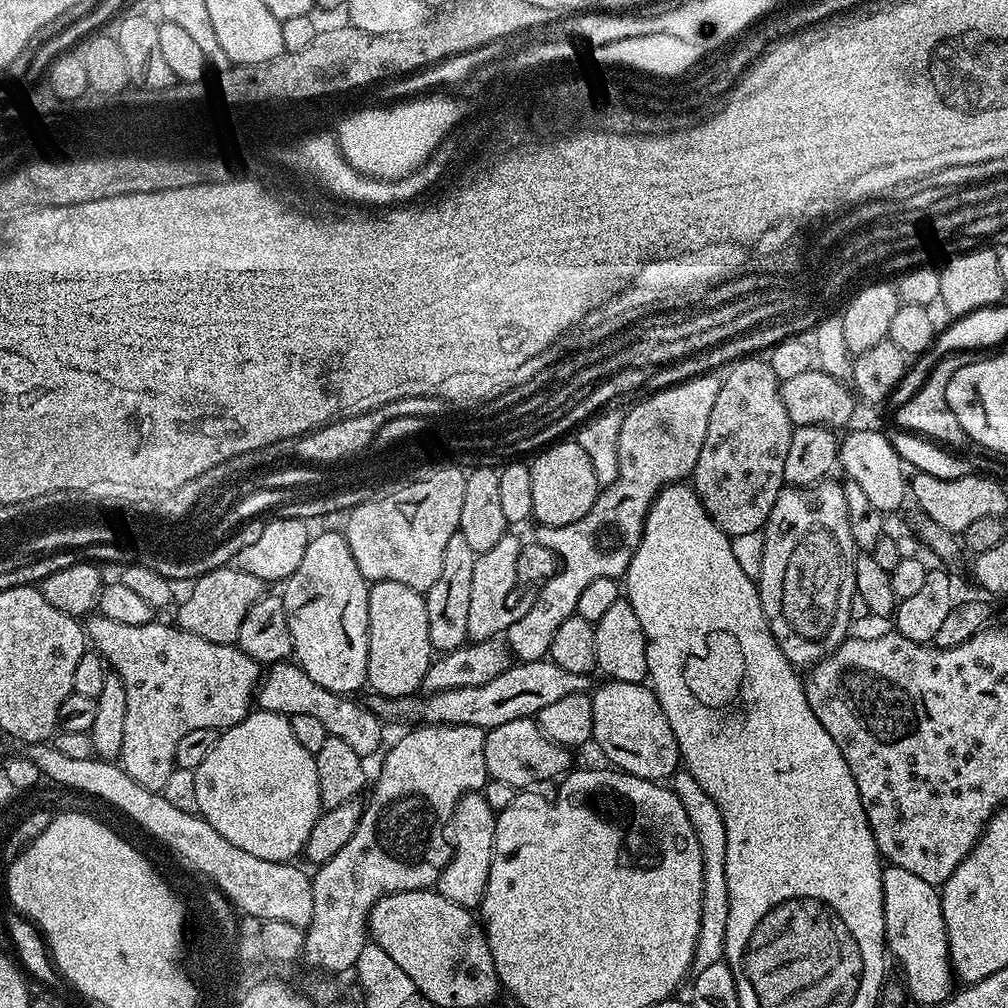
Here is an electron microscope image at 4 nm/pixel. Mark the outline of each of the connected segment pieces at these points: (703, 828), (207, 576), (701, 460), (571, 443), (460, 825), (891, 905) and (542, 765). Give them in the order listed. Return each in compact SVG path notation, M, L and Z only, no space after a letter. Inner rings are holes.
M686 770L677 771L671 777L670 787L674 794L678 794L682 810L686 810L686 818L690 818L694 834L698 834L698 846L702 846L702 918L694 961L695 967L701 969L721 963L724 959L726 914L730 914L730 894L726 891L726 822L722 822L722 814L714 798L710 798L710 794L698 786L694 774Z
M239 566L212 569L191 581L192 589L184 601L181 599L180 613L174 617L175 623L188 632L197 632L202 638L219 644L236 644L242 618L266 595L265 581L246 574Z
M749 358L747 360L737 360L735 364L727 369L726 375L720 381L718 398L714 398L714 410L710 410L710 426L706 426L706 442L702 442L702 450L698 454L698 462L692 471L690 484L691 487L696 489L696 497L702 502L706 514L710 514L712 521L731 538L740 534L754 534L761 531L765 522L770 518L770 510L774 510L774 502L778 502L778 494L786 486L784 479L786 453L790 450L790 438L794 431L794 425L780 397L781 381L776 378L775 372L767 359Z
M568 438L561 444L550 445L545 452L537 454L536 461L531 461L530 467L530 486L534 494L532 515L537 525L546 528L570 526L570 522L578 522L578 518L583 518L590 506L594 506L602 486L598 478L594 478L590 458L586 458L582 446L578 446L575 439Z
M476 790L469 791L456 804L450 825L452 856L434 885L442 898L450 898L450 902L469 910L479 909L486 894L486 882L490 878L497 815L490 802L486 802L486 798Z
M888 866L882 878L882 902L884 943L891 959L893 956L900 963L900 972L904 975L902 984L907 995L916 996L920 1004L939 1006L954 991L954 973L937 885L918 878L918 874L910 874L910 870Z
M518 718L514 722L502 722L502 726L487 729L484 738L484 757L489 777L498 782L510 782L517 790L528 790L539 780L552 780L560 776L572 764L573 753L555 744L532 718Z

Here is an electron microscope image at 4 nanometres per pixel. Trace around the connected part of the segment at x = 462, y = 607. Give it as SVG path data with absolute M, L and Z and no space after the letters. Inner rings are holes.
M460 531L456 532L454 538L450 538L442 557L442 575L425 595L430 642L437 653L452 652L469 643L466 621L470 614L470 589L477 555L477 552L470 550L470 545L466 538L462 538Z

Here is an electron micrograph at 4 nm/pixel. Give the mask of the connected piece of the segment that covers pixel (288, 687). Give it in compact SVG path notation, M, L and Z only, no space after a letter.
M285 662L282 664L273 664L263 673L262 679L257 687L254 697L255 703L259 705L265 712L279 712L281 716L291 717L294 714L311 714L314 718L318 718L318 722L322 722L322 726L326 726L329 736L334 738L342 738L342 742L348 743L354 749L354 754L358 754L362 758L369 758L376 751L381 751L380 743L384 740L385 725L374 713L369 711L366 706L360 705L354 701L351 695L331 692L322 686L318 686L318 682L314 682L314 678L310 678L310 674L306 674L300 665L295 662Z

